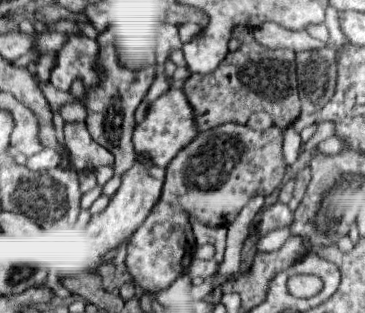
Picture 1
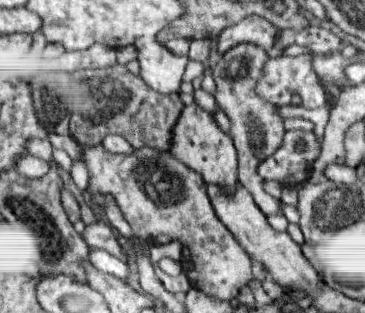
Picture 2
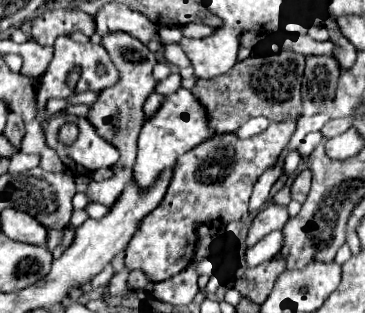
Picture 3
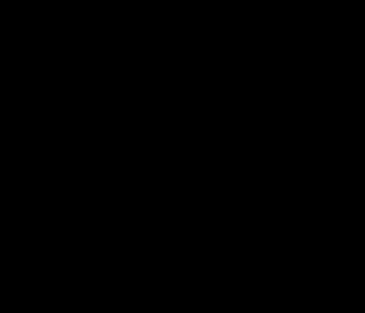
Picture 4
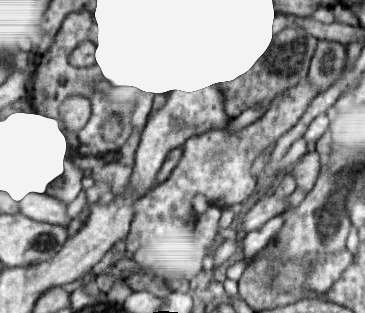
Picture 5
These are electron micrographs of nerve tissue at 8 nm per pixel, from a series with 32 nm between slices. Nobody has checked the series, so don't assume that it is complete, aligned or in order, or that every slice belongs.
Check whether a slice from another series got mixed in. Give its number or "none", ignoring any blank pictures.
none

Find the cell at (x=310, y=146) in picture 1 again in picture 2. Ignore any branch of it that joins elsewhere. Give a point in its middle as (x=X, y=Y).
(x=42, y=149)

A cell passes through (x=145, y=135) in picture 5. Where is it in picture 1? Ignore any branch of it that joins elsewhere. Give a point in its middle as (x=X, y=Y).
(x=167, y=130)

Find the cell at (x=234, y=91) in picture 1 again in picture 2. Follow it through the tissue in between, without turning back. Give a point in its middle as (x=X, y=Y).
(x=103, y=101)

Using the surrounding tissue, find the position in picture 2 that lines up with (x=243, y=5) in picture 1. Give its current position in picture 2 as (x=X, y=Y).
(x=124, y=24)

